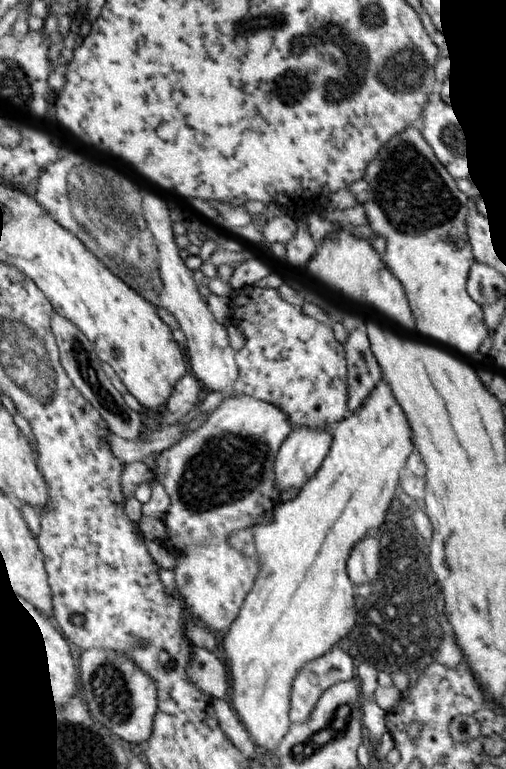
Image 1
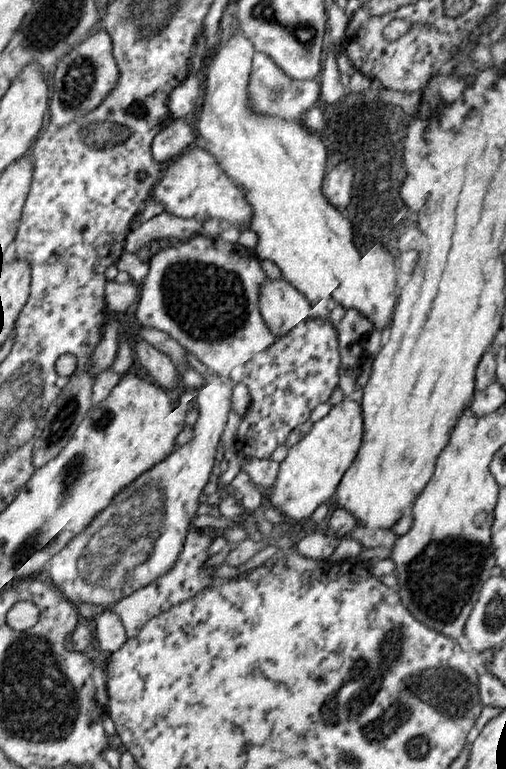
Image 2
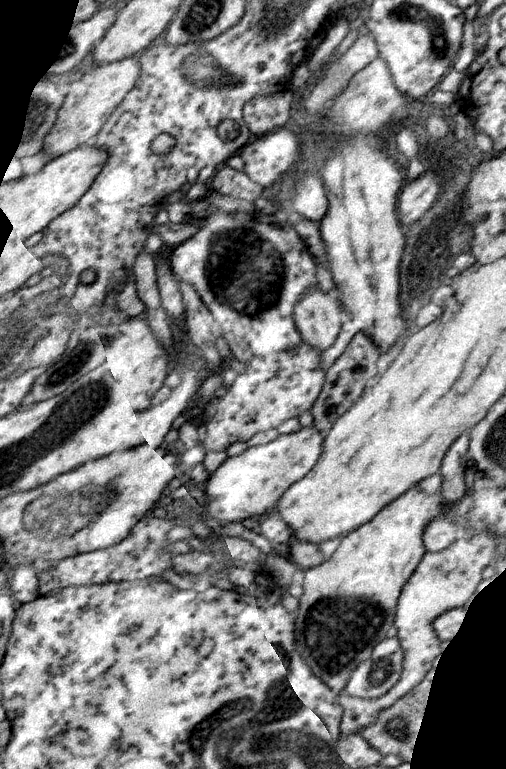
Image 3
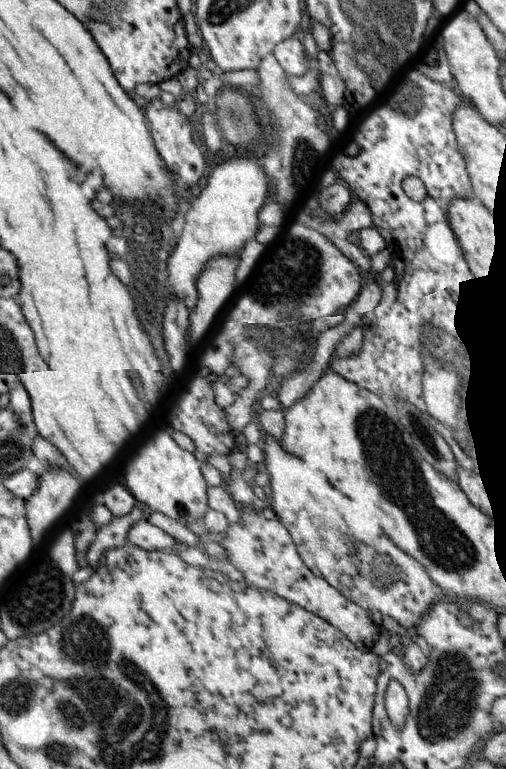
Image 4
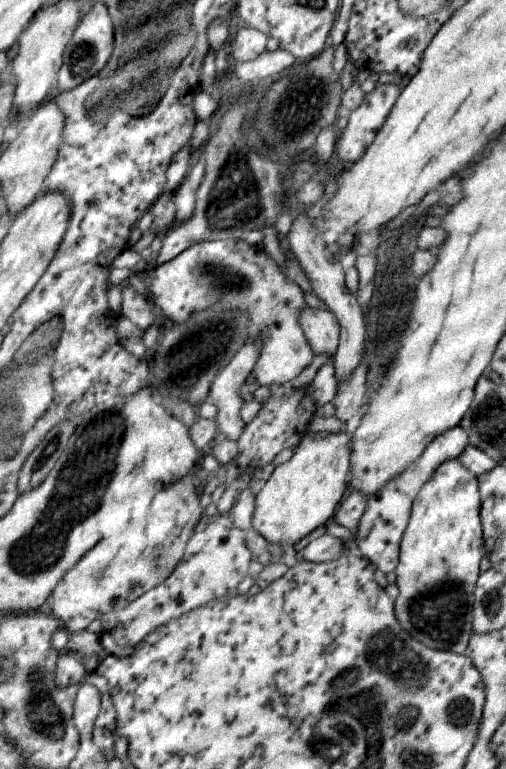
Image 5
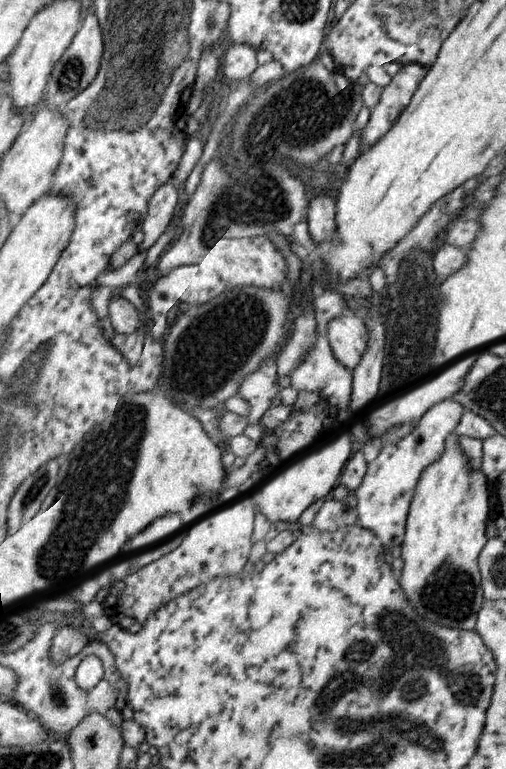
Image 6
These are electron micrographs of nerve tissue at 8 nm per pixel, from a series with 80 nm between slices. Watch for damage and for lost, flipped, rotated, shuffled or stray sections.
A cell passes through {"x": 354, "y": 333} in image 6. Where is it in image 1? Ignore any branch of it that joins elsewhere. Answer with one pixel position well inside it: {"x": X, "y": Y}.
{"x": 303, "y": 450}

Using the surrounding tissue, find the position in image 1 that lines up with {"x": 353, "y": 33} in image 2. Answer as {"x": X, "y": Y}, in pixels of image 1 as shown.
{"x": 391, "y": 729}

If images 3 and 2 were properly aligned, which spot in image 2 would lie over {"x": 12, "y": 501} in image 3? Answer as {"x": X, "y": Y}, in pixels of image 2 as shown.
{"x": 66, "y": 561}

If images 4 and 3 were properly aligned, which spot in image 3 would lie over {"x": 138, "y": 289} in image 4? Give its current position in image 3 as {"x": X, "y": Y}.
{"x": 416, "y": 326}

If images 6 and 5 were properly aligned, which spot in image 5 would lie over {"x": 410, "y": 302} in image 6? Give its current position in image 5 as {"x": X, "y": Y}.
{"x": 392, "y": 303}

